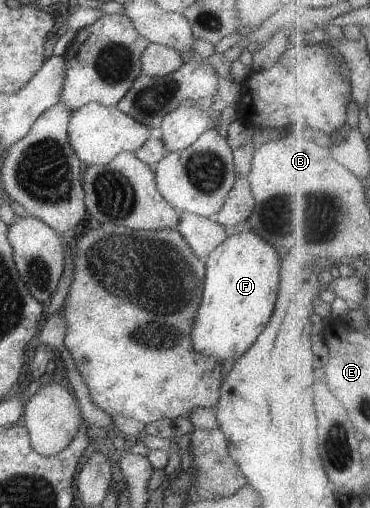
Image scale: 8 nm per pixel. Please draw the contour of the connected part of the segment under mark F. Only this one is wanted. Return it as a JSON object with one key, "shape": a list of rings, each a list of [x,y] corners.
{"shape":[[[241,226],[235,234],[225,237],[208,256],[203,259],[204,279],[202,297],[195,315],[195,326],[191,330],[191,342],[194,351],[215,357],[218,361],[238,359],[255,338],[261,334],[274,309],[278,293],[280,260],[282,253],[268,242],[259,238],[251,229]]]}

